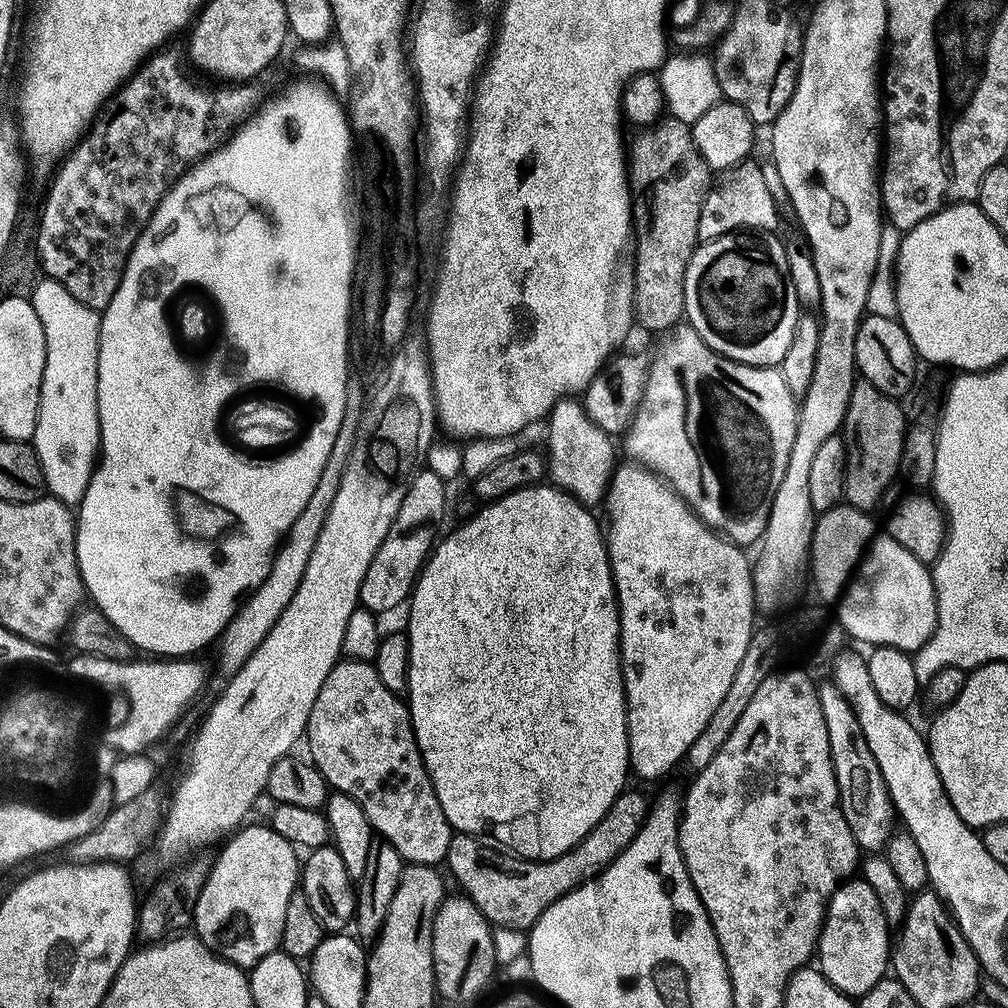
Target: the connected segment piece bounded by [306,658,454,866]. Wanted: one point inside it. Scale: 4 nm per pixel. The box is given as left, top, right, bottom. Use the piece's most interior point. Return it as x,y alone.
360,736

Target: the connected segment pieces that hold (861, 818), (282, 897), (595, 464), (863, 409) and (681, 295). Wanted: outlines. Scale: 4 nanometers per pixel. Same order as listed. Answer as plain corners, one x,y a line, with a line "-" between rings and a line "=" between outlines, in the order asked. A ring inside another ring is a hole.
831,682
821,683
816,694
822,708
822,718
826,718
826,738
830,742
834,778
838,782
840,809
850,826
850,834
854,834
857,848
868,854
879,853
894,831
894,809
886,782
846,698
=
269,826
248,827
233,831
223,841
224,849
207,869
190,923
194,934
211,952
245,970
280,948
286,905
298,890
302,867
301,857
296,857
297,846
282,834
=
565,398
557,402
546,419
550,424
546,443
546,472
551,483
585,506
599,505
618,464
616,448
612,445
613,437
590,420
583,403
576,398
=
861,379
853,386
845,412
842,435
848,448
848,469
844,471
844,500
849,508
871,513
884,491
900,471
906,412
895,399
880,393
870,381
=
661,118
655,124
645,127
636,137
631,137
627,149
628,187
632,189
632,226
634,229
634,294
632,315
635,323
648,332
663,334
685,319
686,266
698,247
698,218
702,214
704,199
714,183
713,169
702,158
692,137
692,129
675,118

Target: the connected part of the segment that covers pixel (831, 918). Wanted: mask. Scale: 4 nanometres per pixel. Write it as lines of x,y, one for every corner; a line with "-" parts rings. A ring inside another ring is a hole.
849,878
828,899
815,959
822,975
839,992
859,998
885,979
890,968
890,929
874,890
863,878

